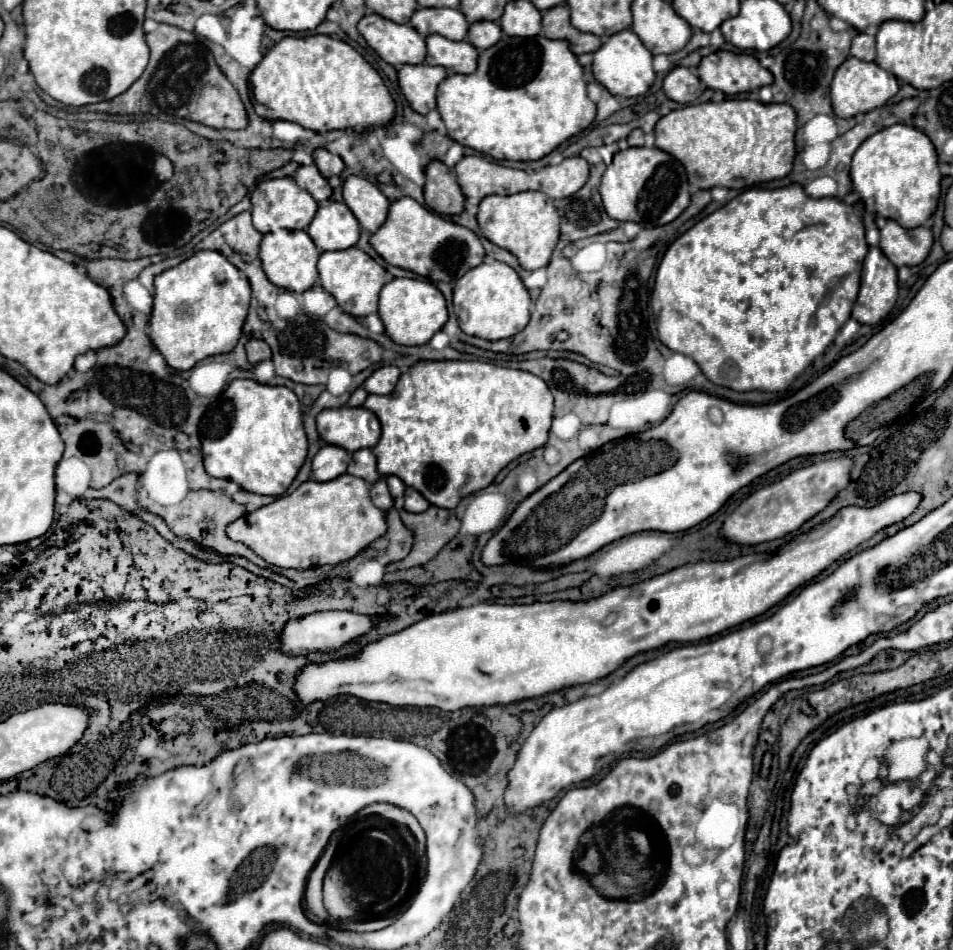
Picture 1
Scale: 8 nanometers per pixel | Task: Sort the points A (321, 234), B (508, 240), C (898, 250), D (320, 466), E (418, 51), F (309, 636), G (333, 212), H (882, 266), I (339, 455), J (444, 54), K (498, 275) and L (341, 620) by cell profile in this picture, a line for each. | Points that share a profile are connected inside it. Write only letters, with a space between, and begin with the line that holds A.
A G
B
C
D I
E
F L
H
J
K

